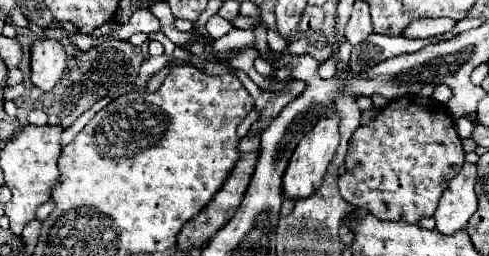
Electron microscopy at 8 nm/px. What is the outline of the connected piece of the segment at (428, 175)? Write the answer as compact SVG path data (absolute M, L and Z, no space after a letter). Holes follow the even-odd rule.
M410 95L392 101L372 123L360 125L354 131L352 147L346 153L346 173L338 179L342 197L346 197L350 205L366 207L374 217L386 221L418 223L422 217L430 217L436 211L440 195L450 183L450 177L454 177L464 165L462 141L452 121L454 119L446 115L446 107L434 99ZM418 101L430 101L430 109Z

